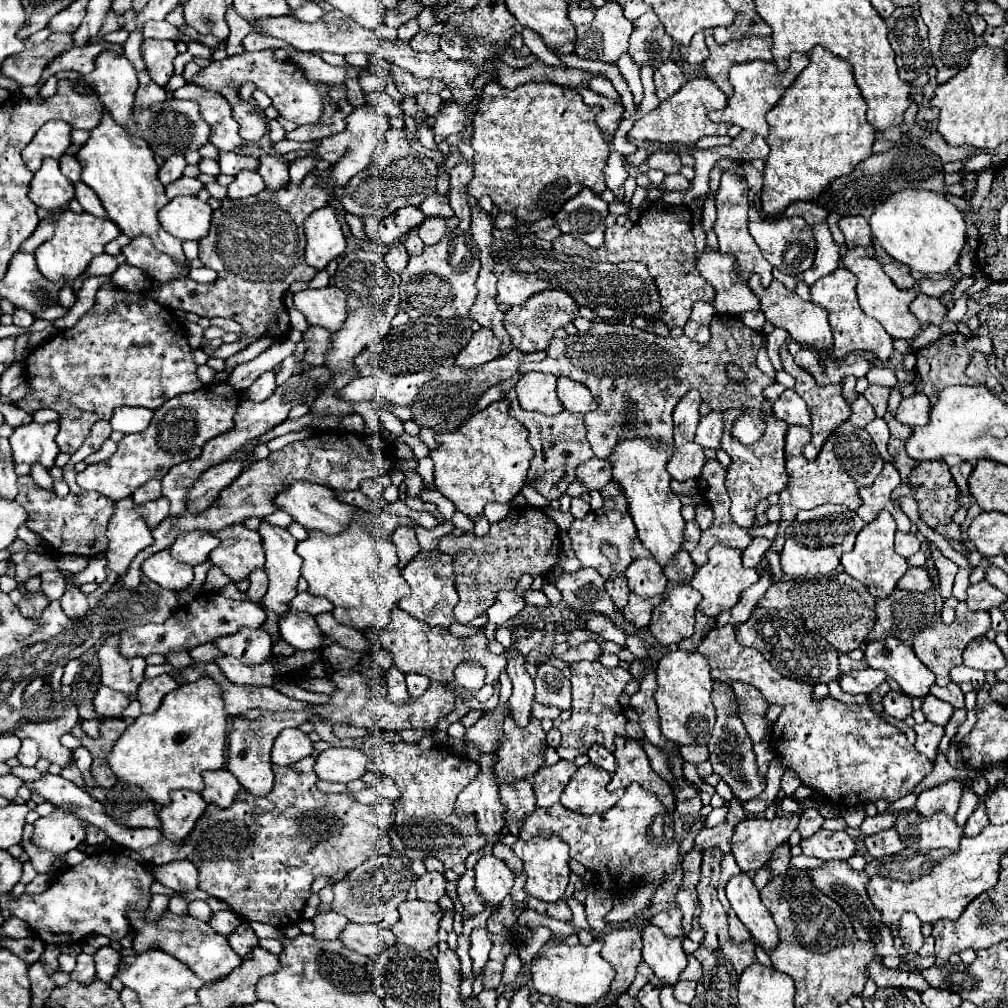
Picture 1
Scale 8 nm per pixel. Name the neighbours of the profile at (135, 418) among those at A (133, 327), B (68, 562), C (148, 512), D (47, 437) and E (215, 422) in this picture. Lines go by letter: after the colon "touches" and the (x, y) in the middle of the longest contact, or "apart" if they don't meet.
A: touches (130, 406)
B: apart
C: apart
D: apart
E: touches (145, 428)

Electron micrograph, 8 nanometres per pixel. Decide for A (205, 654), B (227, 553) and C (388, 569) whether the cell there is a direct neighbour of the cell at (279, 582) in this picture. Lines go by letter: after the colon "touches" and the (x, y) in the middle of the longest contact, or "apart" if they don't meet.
A: apart
B: touches (262, 547)
C: touches (300, 558)

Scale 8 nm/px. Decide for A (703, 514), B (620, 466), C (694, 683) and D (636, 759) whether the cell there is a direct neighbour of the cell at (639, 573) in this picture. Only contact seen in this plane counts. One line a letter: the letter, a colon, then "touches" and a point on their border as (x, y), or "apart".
A: apart
B: touches (656, 561)
C: apart
D: apart

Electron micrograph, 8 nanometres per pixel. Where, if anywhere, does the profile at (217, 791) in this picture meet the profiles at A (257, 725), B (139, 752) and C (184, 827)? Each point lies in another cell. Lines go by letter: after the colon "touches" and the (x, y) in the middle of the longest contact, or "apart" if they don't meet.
A: touches (234, 776)
B: touches (203, 778)
C: touches (203, 799)

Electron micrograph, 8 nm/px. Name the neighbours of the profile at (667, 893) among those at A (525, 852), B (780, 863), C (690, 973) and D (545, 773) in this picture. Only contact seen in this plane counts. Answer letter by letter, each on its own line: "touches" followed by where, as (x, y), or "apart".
A: touches (547, 836)
B: apart
C: apart
D: touches (547, 806)

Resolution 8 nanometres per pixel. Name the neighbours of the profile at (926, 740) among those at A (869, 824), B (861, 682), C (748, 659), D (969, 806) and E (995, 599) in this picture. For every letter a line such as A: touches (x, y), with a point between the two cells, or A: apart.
A: apart
B: apart
C: touches (922, 753)
D: apart
E: apart

